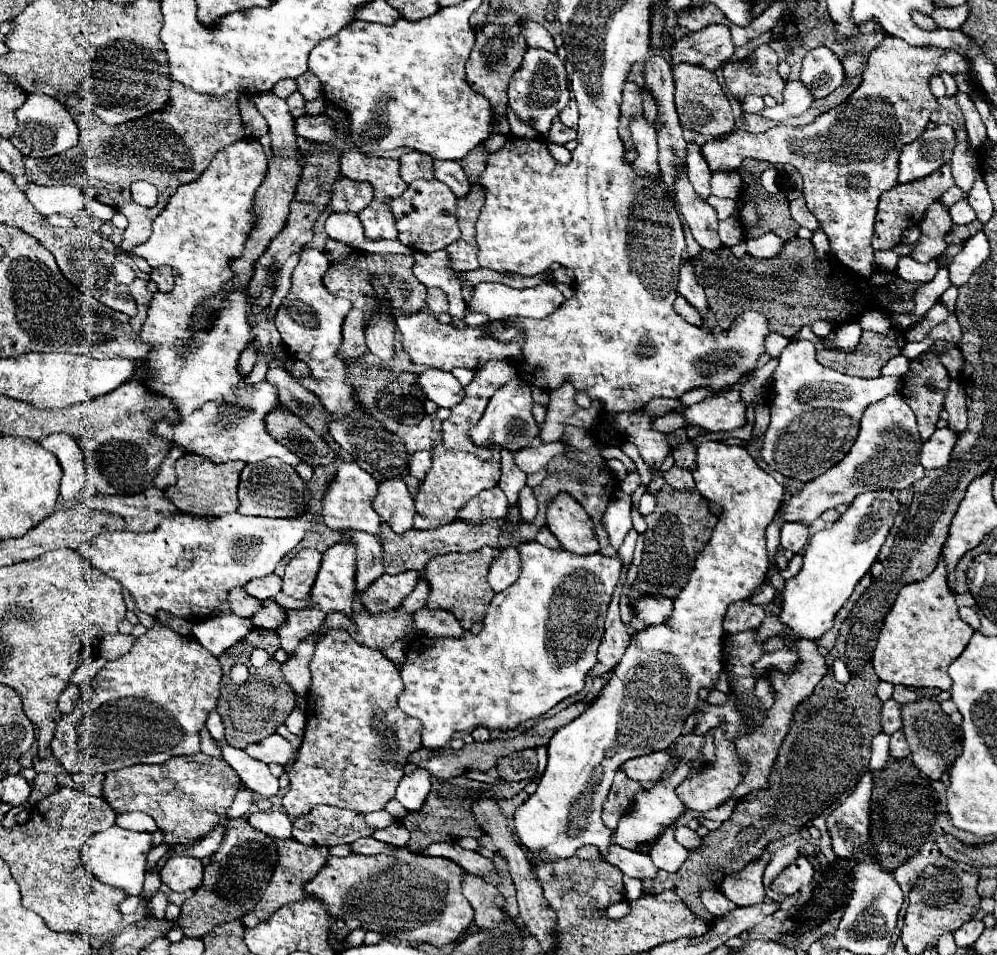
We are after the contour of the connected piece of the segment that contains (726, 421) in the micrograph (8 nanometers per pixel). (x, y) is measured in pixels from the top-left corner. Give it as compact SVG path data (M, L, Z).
M737 388L727 390L719 396L705 398L685 410L687 424L701 426L709 432L725 432L741 428L747 422L747 408L743 404L741 392Z

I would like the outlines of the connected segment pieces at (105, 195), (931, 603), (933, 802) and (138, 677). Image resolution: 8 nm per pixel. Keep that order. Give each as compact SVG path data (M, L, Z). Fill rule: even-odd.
M173 82L167 108L163 112L143 116L141 120L135 120L135 122L125 122L119 126L105 126L93 116L75 114L75 122L81 128L79 144L59 155L51 156L51 158L25 158L27 174L31 174L31 180L39 186L61 186L61 184L79 186L87 198L95 198L95 200L115 208L117 212L121 212L129 220L129 226L127 226L127 232L123 232L123 236L121 236L123 242L119 248L125 254L131 254L131 250L137 244L143 244L151 236L153 218L165 210L165 206L167 206L169 198L175 194L175 190L183 184L197 180L221 148L245 138L243 122L241 122L239 108L237 108L237 98L239 98L239 92L211 96L211 94L199 94L179 82ZM135 180L147 180L153 186L157 186L159 202L155 208L141 208L139 204L135 204L131 200L129 188Z
M939 558L931 576L899 590L893 608L883 620L871 658L881 680L903 684L907 688L951 688L947 668L965 650L969 638L973 636L973 628L959 618L959 608L955 604L955 596L947 590L945 574L947 570L943 570L943 558Z
M905 758L903 762L887 760L883 770L873 774L873 798L871 798L871 830L875 842L875 856L885 870L895 870L907 858L915 856L923 842L933 834L933 822L937 816L937 798L925 778L919 776L915 764Z
M155 622L147 634L137 638L129 654L107 662L91 682L81 686L81 698L71 714L61 716L51 740L55 760L69 774L107 774L135 764L163 764L181 754L199 752L199 732L209 714L217 708L221 688L221 666L195 638L181 636L167 626Z

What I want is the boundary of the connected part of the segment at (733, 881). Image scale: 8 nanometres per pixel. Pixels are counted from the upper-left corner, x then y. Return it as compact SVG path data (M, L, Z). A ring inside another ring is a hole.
M765 850L757 862L751 862L747 868L725 876L721 882L721 892L737 906L761 904L765 900L763 870L769 858L771 858L771 852Z

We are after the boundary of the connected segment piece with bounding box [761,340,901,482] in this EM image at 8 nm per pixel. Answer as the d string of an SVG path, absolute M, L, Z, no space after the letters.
M809 340L789 344L781 352L773 378L773 392L769 394L771 424L765 432L763 460L779 474L795 480L799 480L799 456L811 460L811 470L803 470L803 482L817 478L843 460L859 434L859 420L865 406L897 394L901 382L901 378L889 376L873 380L853 378L825 368L815 360L815 346Z

